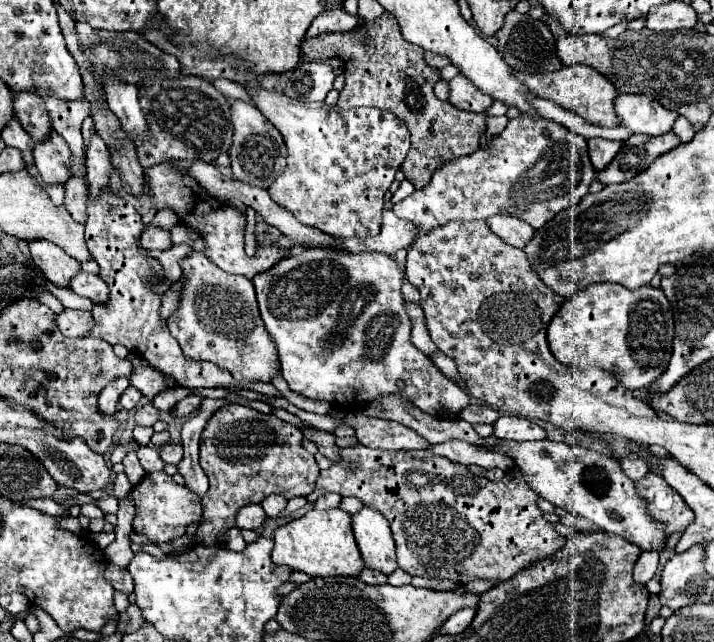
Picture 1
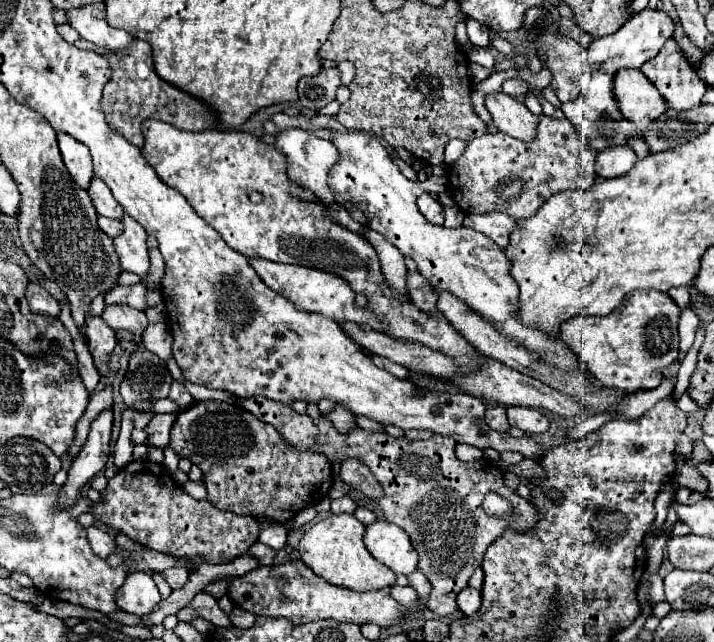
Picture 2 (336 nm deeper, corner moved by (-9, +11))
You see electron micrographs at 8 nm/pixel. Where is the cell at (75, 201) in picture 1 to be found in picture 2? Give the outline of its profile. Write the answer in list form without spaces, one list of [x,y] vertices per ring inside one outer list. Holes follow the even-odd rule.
[[[99,217],[99,227],[111,235],[111,237],[119,237],[119,233],[123,233],[123,223],[115,221],[115,219],[107,219],[107,217]]]

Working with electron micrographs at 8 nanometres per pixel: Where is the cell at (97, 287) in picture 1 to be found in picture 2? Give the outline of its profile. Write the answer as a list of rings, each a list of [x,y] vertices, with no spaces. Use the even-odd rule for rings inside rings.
[[[111,305],[111,307],[105,307],[103,311],[103,321],[111,327],[111,329],[123,329],[123,331],[129,331],[133,335],[133,343],[141,343],[143,339],[143,331],[147,329],[149,321],[145,317],[143,311],[137,311],[137,309],[131,309],[131,307],[125,307],[125,305]]]

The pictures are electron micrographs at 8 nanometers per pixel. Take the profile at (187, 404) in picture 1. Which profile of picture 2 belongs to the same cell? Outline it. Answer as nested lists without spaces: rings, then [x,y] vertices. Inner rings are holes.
[[[169,413],[169,415],[153,415],[153,419],[149,421],[149,425],[145,427],[147,433],[147,445],[149,447],[167,447],[169,445],[169,431],[171,425],[175,421],[177,413]]]

